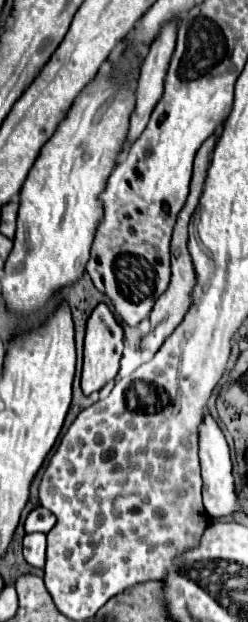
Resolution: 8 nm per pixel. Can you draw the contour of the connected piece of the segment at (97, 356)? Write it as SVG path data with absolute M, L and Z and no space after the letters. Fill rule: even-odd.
M97 304L87 320L87 334L85 334L85 362L83 362L83 376L81 376L81 388L83 394L99 392L109 380L115 378L119 370L119 360L123 352L123 328L109 310L107 304Z

